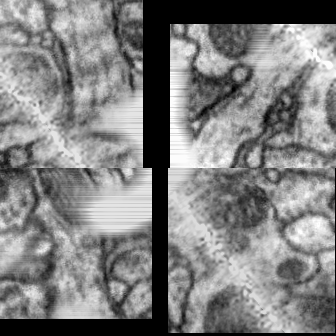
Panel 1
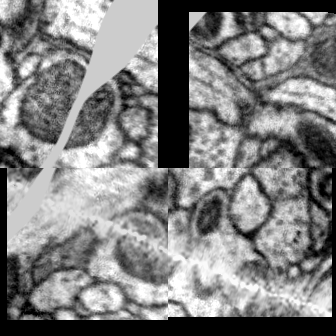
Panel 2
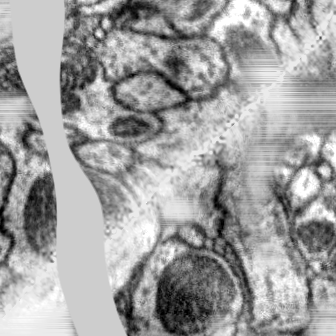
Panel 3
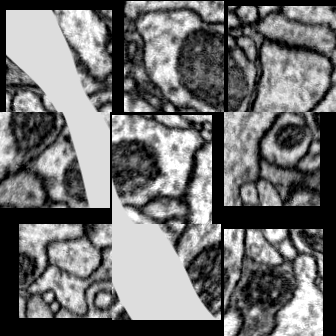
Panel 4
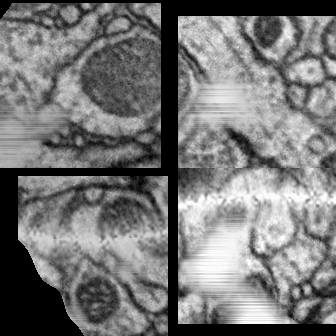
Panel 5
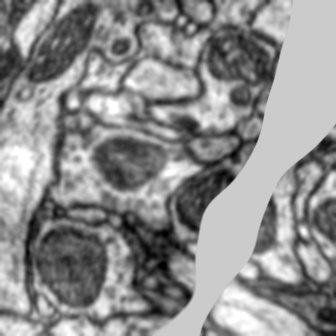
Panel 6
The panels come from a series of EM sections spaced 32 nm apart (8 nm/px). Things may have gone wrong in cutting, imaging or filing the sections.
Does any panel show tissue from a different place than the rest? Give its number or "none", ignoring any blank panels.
none

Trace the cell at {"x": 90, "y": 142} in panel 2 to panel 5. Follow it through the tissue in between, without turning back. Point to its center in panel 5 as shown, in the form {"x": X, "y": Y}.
{"x": 118, "y": 83}

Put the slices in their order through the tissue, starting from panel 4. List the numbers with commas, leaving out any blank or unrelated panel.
4, 6, 5, 1, 3, 2

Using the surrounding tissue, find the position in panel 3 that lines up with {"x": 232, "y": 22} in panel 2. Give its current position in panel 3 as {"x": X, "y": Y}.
{"x": 327, "y": 209}

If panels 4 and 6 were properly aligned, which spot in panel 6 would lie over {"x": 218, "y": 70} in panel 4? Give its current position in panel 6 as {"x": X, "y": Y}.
{"x": 71, "y": 269}

